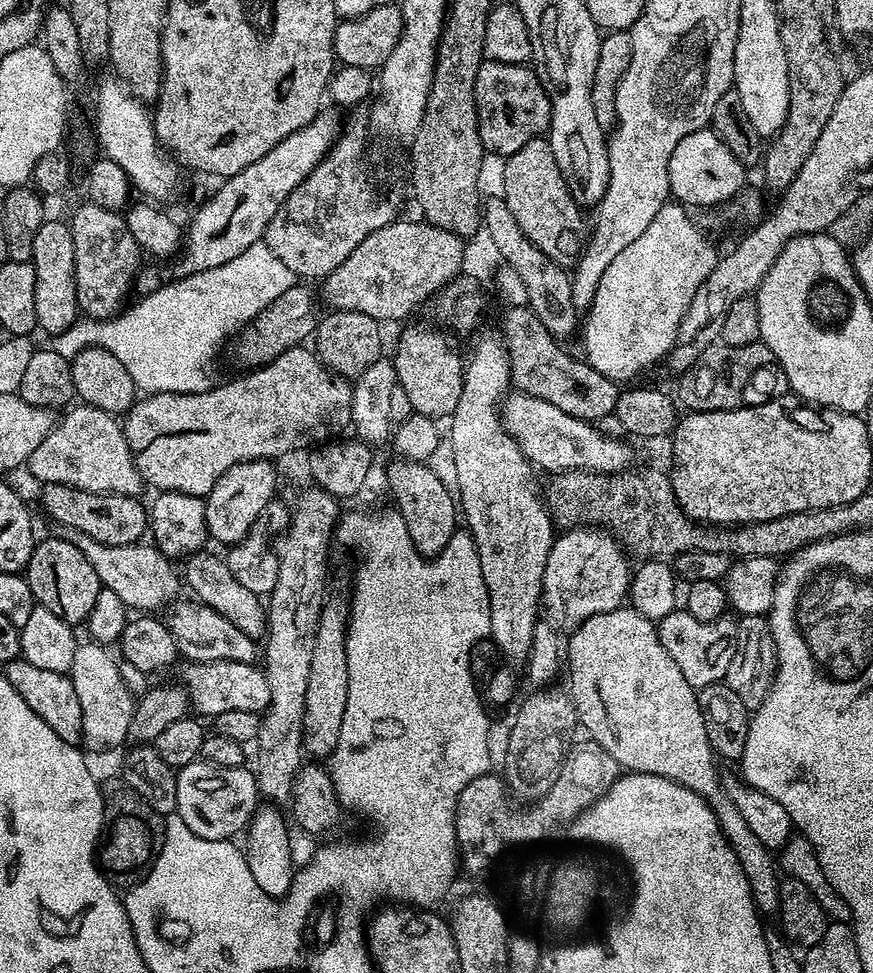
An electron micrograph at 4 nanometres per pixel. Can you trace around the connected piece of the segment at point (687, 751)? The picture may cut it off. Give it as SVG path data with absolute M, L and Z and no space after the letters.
M621 606L603 612L602 614L594 614L594 618L586 618L586 622L582 622L577 628L571 629L569 638L566 640L566 676L568 672L567 691L572 697L572 705L576 708L576 719L581 729L585 728L587 739L598 742L598 746L602 746L602 750L606 750L606 754L610 754L610 758L614 758L614 762L620 764L621 769L629 772L641 772L642 774L654 774L662 778L670 778L674 782L678 782L682 786L686 786L690 790L694 790L702 797L712 808L712 813L718 818L718 826L724 831L724 837L728 839L728 844L734 850L734 854L738 858L738 862L742 866L742 870L746 874L746 882L752 891L752 900L756 903L757 909L765 917L775 917L780 911L780 881L781 877L776 876L778 873L778 864L774 859L773 849L768 848L762 842L758 842L758 838L754 834L754 830L750 830L750 825L746 823L746 818L742 818L742 814L738 810L738 806L734 806L734 802L730 802L730 798L724 793L724 786L720 774L716 774L717 757L710 746L710 738L706 738L706 722L702 722L702 710L698 706L698 698L696 697L697 689L690 686L690 682L686 682L686 678L682 674L682 670L678 670L678 662L674 662L674 658L670 658L670 654L666 654L666 646L662 646L662 642L656 633L656 624L648 620L642 614L635 611L631 606Z

